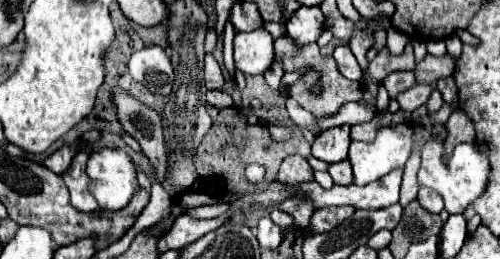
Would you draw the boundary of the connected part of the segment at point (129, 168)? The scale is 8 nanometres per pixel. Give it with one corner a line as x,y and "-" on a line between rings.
120,149
94,151
88,159
86,173
94,181
90,191
104,211
118,211
126,207
132,195
140,189
136,181
136,167

